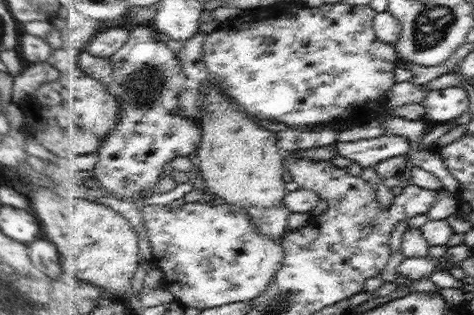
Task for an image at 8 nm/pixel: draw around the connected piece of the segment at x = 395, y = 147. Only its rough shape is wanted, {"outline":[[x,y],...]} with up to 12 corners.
{"outline":[[406,136],[333,143],[364,169],[409,155]]}

